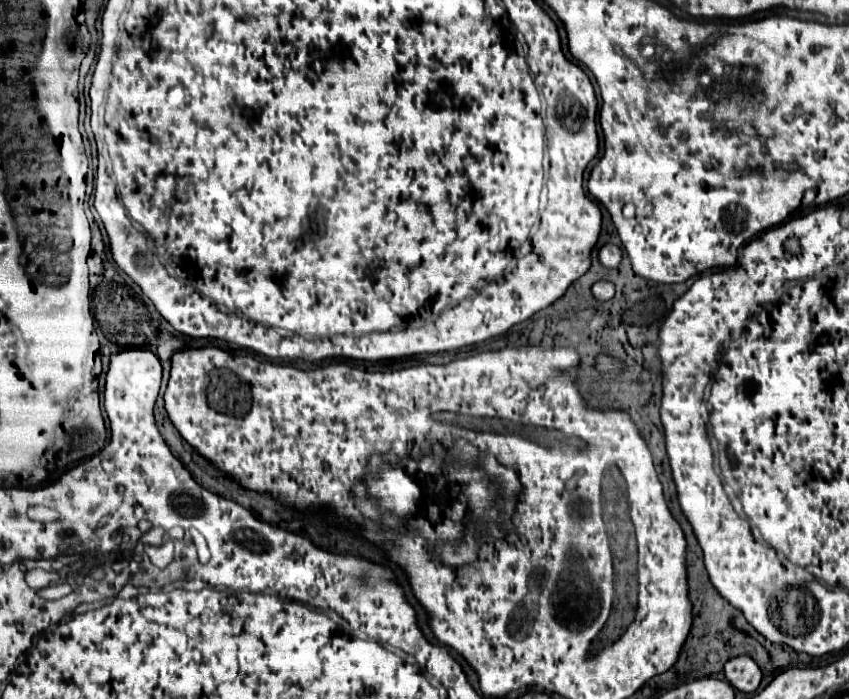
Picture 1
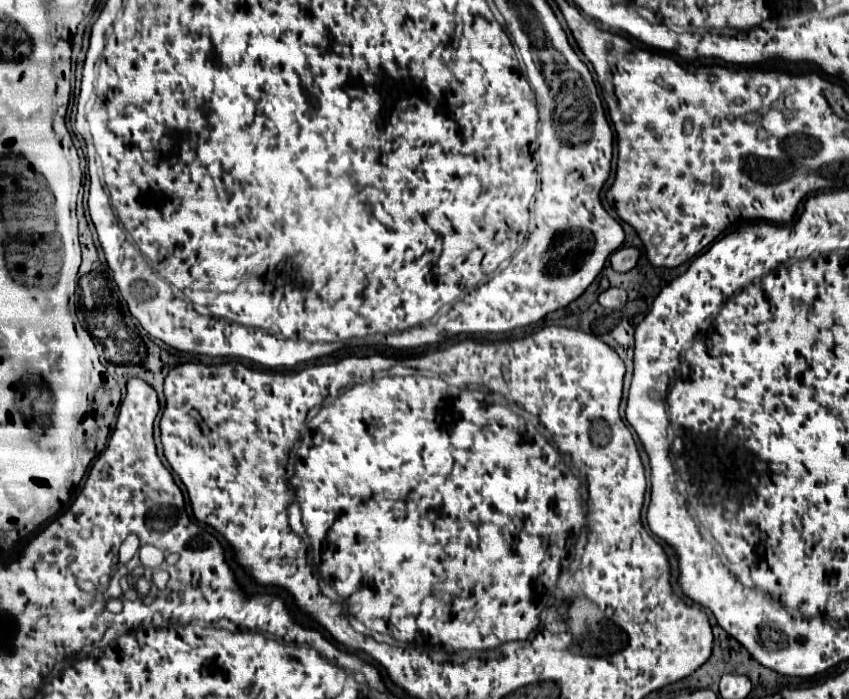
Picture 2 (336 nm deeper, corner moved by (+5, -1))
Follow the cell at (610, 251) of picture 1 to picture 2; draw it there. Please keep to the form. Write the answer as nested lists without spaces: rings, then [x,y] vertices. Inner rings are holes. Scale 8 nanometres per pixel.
[[[618,248],[610,258],[610,266],[616,272],[628,272],[636,266],[636,260],[638,260],[636,248]]]

